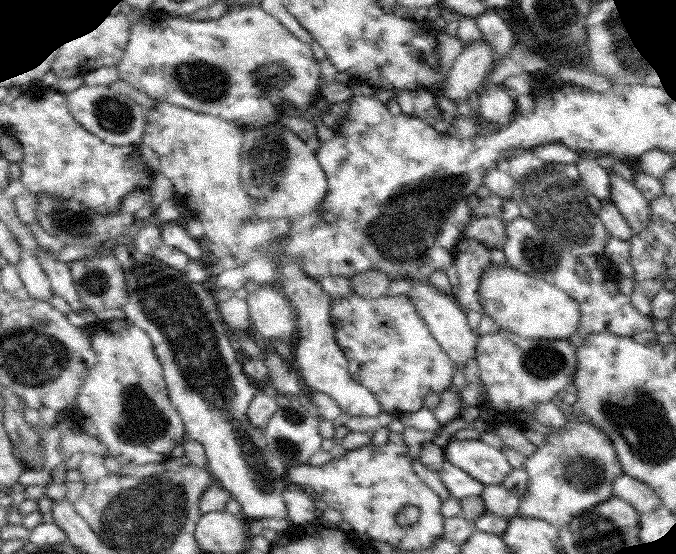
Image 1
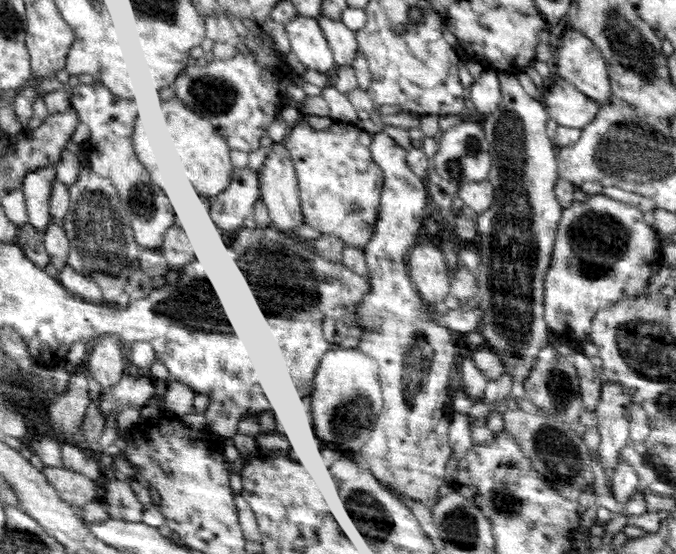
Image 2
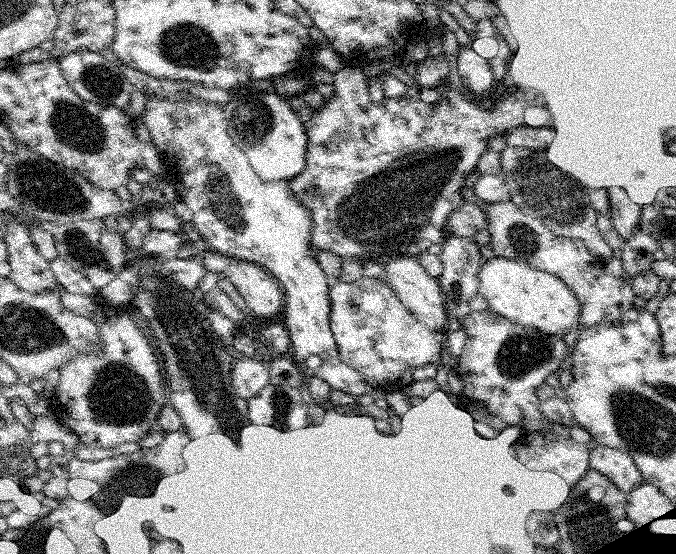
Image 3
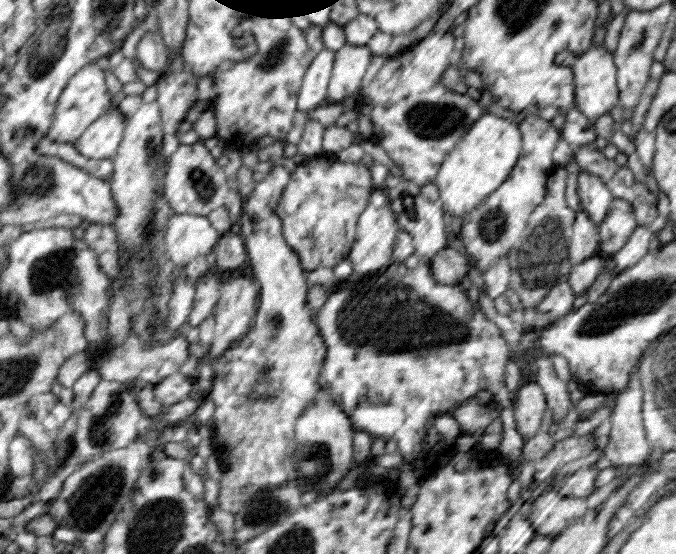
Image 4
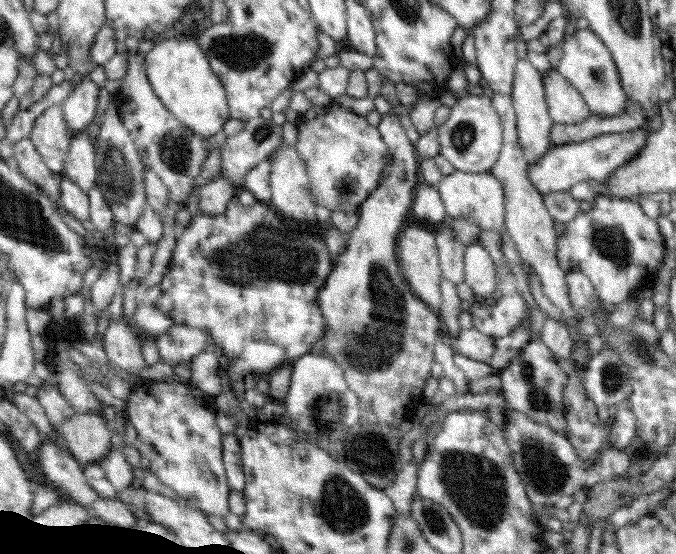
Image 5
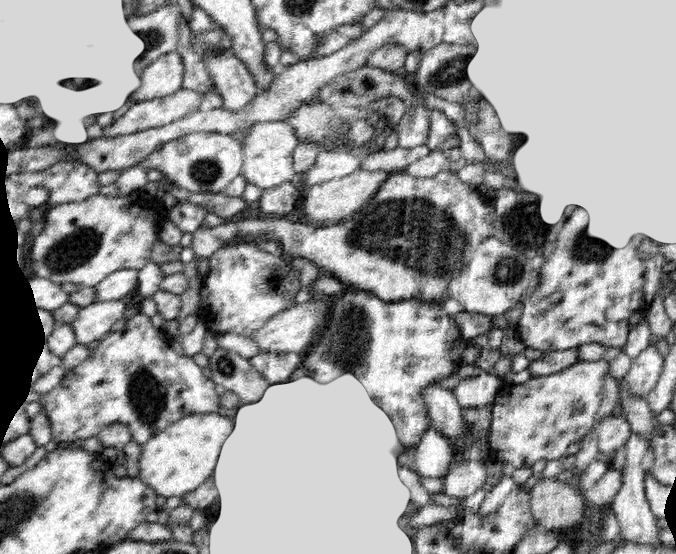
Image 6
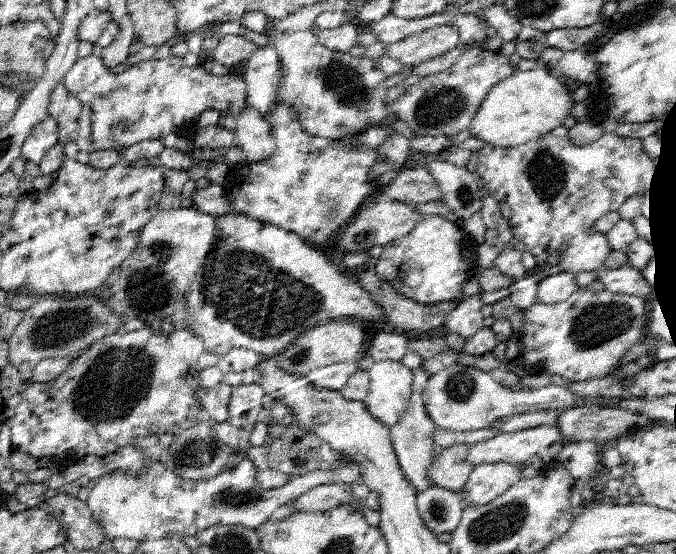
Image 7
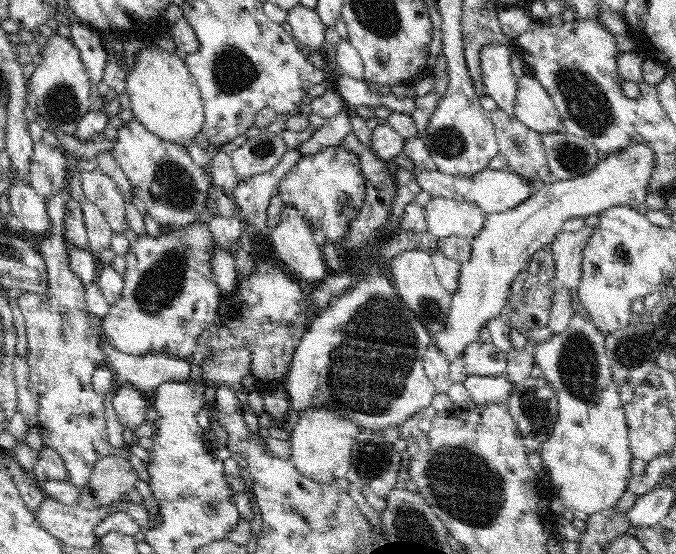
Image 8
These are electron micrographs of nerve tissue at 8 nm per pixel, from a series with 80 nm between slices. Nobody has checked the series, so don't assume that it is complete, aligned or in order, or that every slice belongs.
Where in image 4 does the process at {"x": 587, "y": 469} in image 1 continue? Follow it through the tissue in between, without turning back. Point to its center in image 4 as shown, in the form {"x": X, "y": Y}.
{"x": 407, "y": 10}

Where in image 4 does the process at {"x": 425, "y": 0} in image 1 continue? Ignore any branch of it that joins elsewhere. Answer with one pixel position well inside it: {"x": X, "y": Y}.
{"x": 518, "y": 537}

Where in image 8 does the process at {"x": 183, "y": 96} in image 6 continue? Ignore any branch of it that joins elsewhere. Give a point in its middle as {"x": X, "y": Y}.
{"x": 502, "y": 84}

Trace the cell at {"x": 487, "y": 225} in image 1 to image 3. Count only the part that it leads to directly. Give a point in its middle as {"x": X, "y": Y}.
{"x": 466, "y": 220}

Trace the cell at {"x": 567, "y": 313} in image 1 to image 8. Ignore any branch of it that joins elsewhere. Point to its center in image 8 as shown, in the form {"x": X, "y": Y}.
{"x": 163, "y": 94}

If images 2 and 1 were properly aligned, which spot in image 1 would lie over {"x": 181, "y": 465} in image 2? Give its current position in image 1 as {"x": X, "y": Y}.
{"x": 378, "y": 46}

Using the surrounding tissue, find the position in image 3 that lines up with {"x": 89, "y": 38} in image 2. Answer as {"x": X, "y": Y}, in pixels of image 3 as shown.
{"x": 651, "y": 353}

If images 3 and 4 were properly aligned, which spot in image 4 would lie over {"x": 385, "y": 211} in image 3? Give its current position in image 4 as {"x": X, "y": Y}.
{"x": 386, "y": 317}

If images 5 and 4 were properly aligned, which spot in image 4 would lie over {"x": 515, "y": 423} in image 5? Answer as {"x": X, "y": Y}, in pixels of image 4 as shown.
{"x": 124, "y": 462}

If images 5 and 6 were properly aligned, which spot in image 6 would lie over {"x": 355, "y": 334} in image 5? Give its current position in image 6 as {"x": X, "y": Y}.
{"x": 418, "y": 253}

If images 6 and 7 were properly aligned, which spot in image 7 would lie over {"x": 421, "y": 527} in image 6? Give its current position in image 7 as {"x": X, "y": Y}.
{"x": 286, "y": 7}

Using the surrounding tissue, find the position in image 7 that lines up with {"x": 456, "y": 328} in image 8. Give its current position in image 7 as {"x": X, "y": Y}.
{"x": 278, "y": 379}

